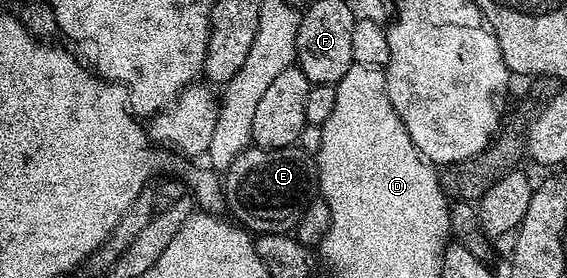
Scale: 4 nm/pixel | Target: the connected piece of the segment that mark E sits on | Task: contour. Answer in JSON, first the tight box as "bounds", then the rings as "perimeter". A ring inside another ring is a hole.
{"bounds":[225,145,316,235],"perimeter":[[[251,145],[240,153],[240,157],[229,160],[225,171],[225,206],[229,213],[231,211],[235,215],[233,218],[250,233],[262,235],[293,232],[310,202],[316,198],[315,160],[297,146],[269,151]]]}

